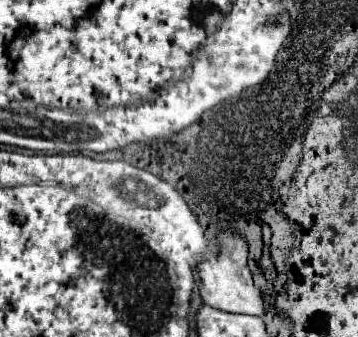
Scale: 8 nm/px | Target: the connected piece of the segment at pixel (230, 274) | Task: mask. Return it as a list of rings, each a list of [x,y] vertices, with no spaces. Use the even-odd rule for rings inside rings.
[[[224,232],[220,234],[220,244],[222,250],[218,256],[208,256],[202,264],[198,264],[198,274],[200,274],[200,296],[204,304],[210,304],[212,308],[218,308],[222,312],[232,312],[232,314],[252,314],[252,316],[262,316],[266,312],[262,290],[254,284],[252,274],[248,270],[246,258],[248,258],[248,246],[244,238]]]

